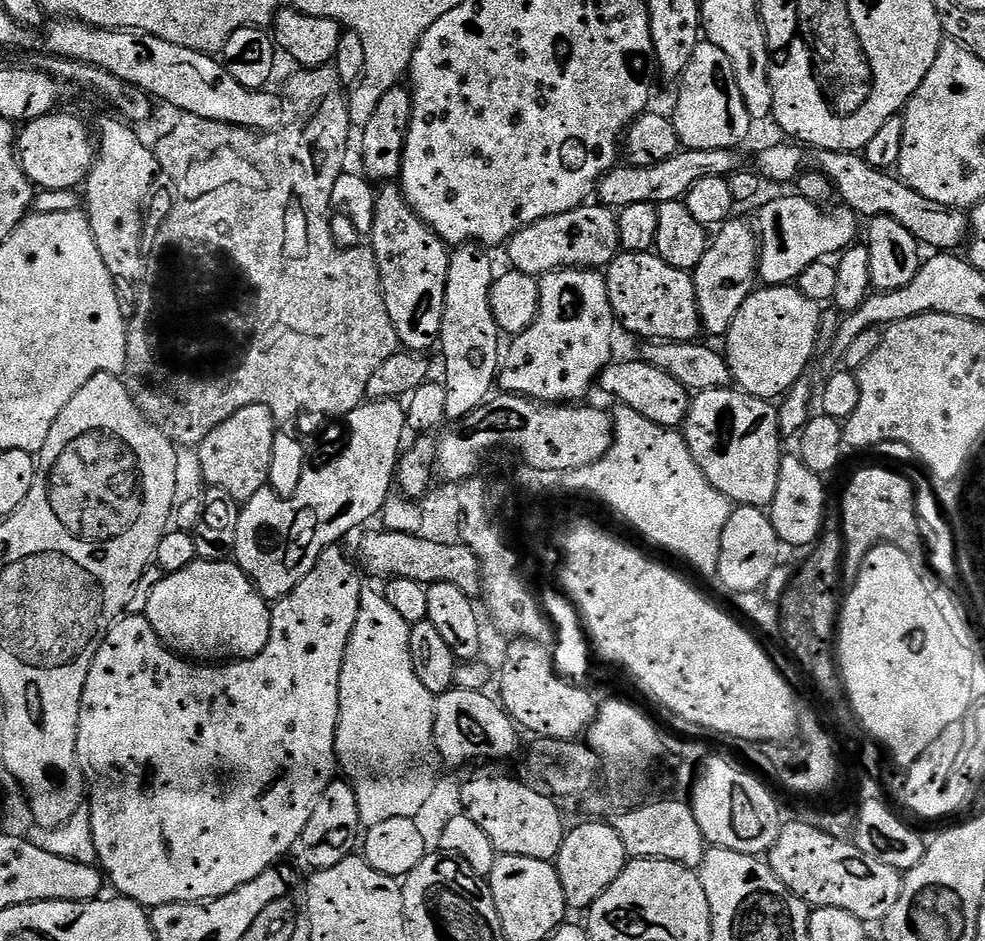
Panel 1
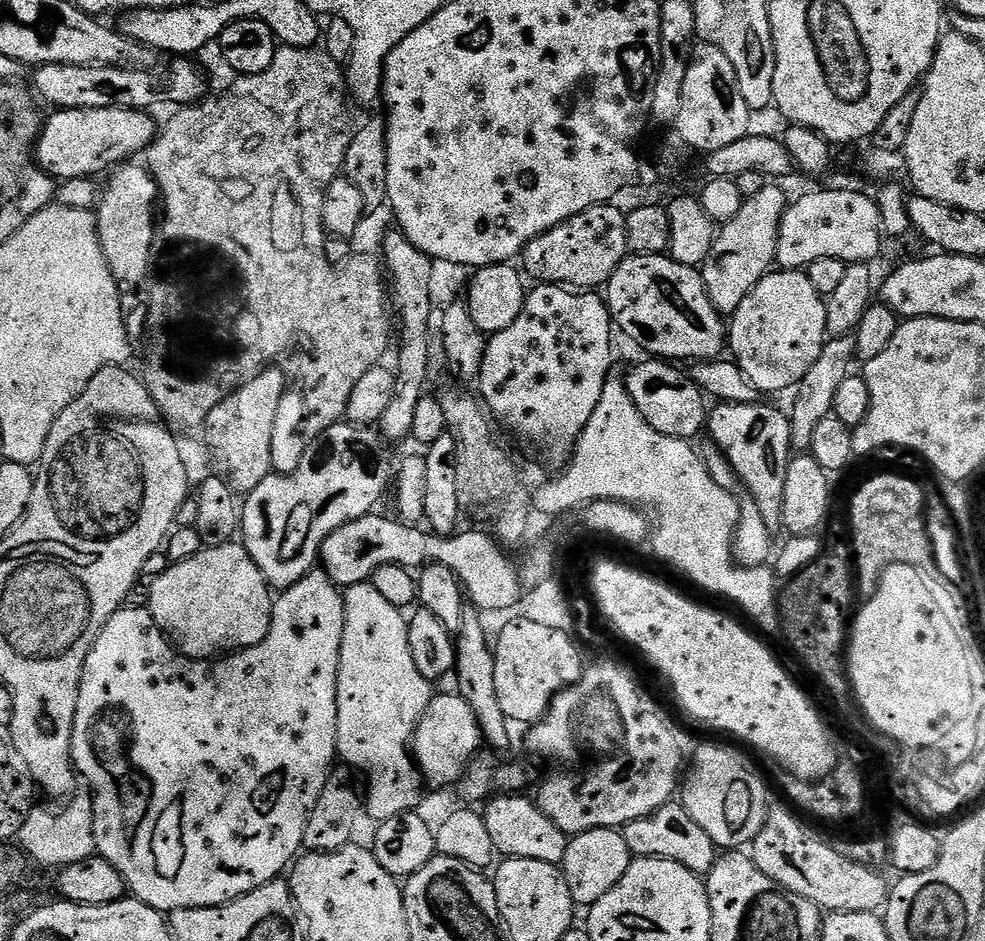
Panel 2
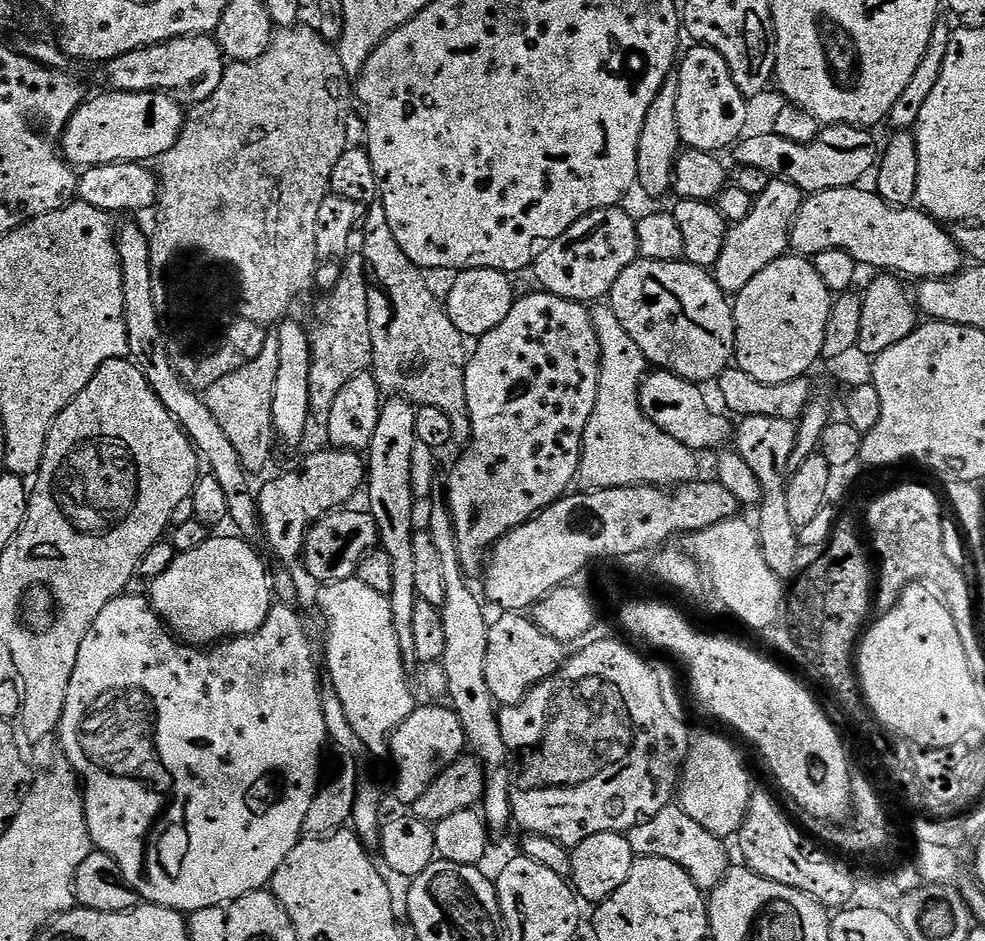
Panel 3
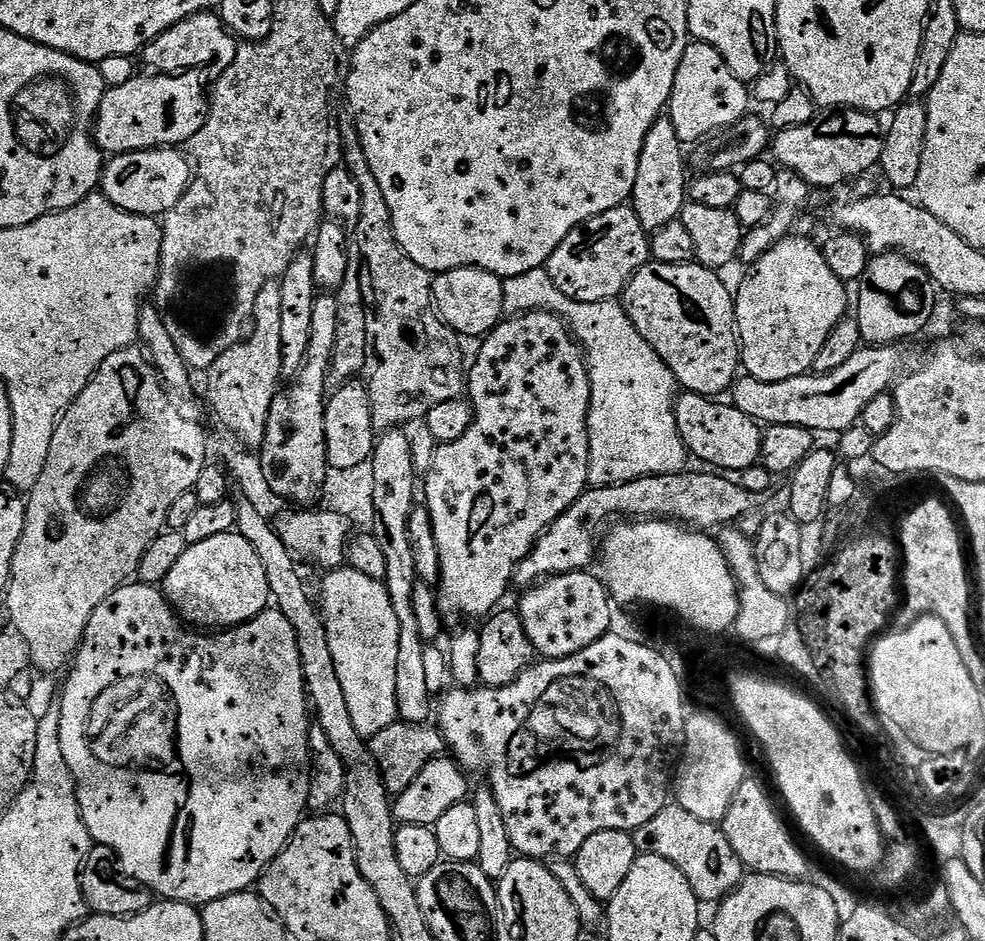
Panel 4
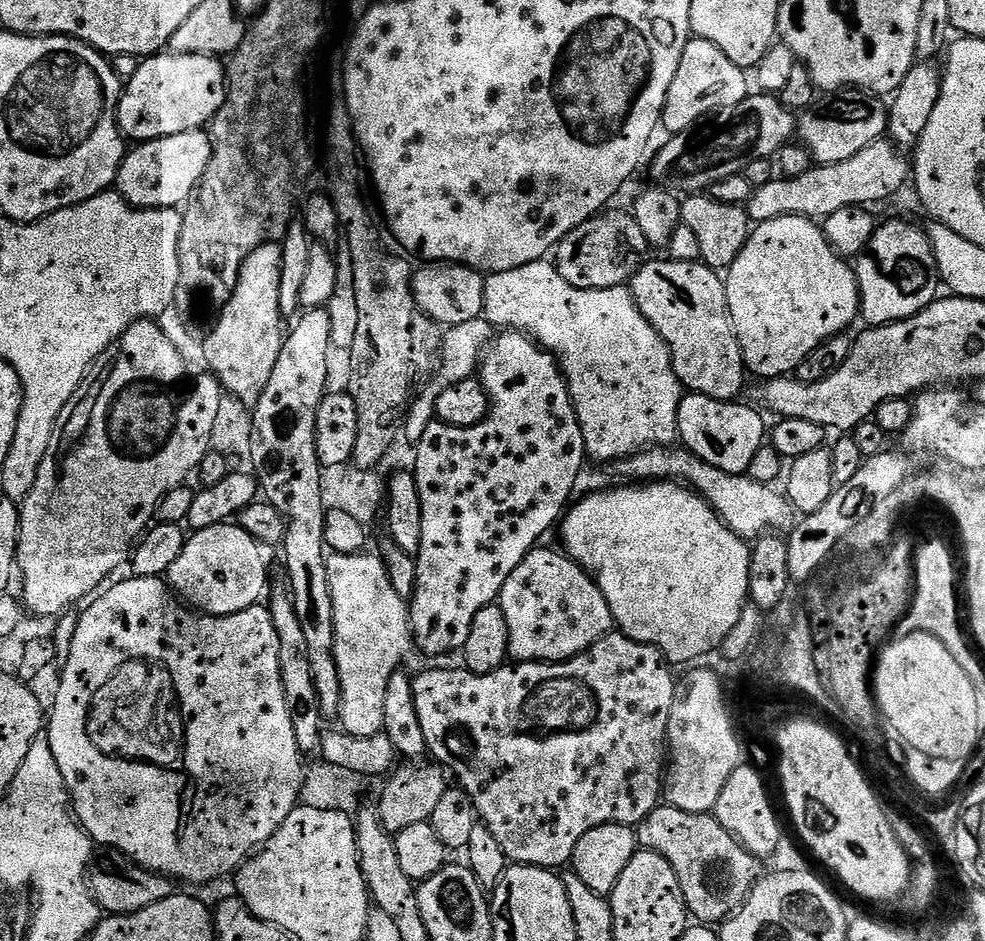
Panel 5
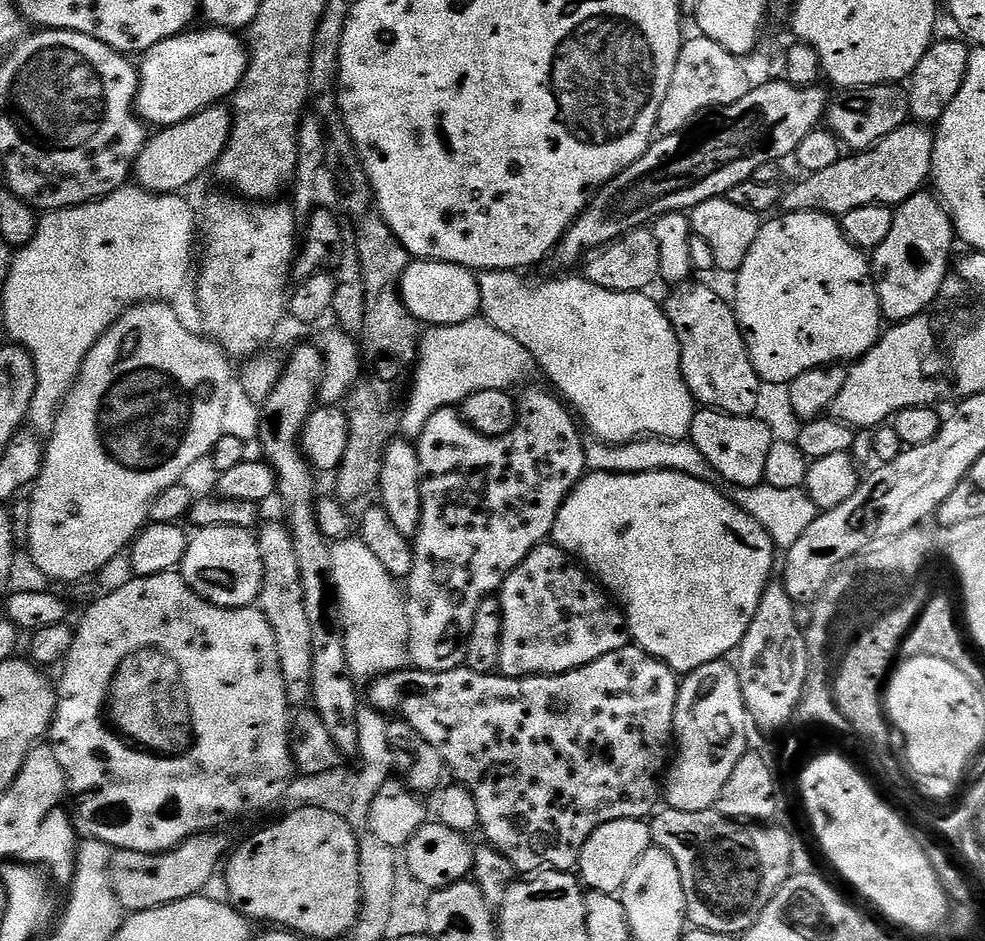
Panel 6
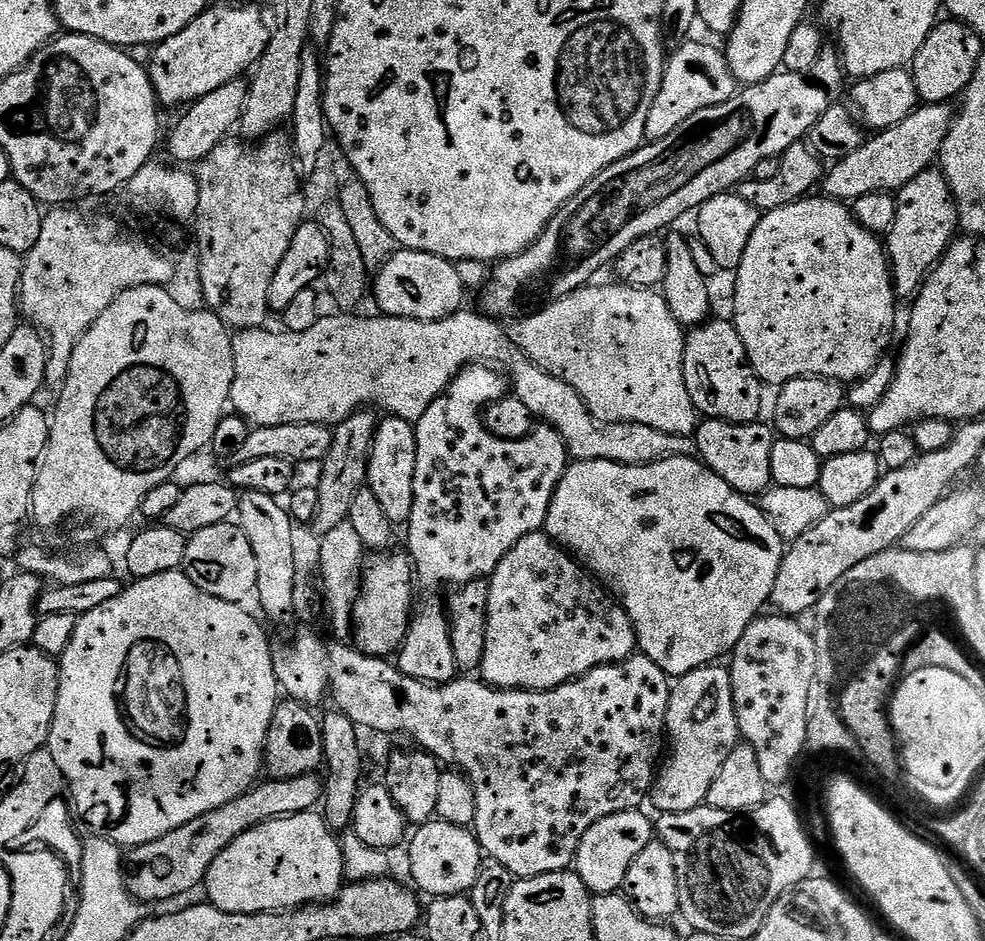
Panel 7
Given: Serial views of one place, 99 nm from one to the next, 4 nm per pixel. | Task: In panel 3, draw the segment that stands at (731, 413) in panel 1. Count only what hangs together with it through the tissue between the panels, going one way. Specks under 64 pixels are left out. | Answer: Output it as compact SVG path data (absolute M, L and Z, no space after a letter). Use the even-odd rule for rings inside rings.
M746 416L739 421L734 432L735 451L746 458L750 470L754 470L758 482L762 482L764 498L758 505L760 524L755 525L756 533L760 535L762 558L766 558L766 566L770 566L770 570L774 570L774 574L782 578L788 578L788 575L791 577L797 571L796 563L802 553L799 531L796 523L790 519L790 510L786 506L786 485L789 478L786 466L790 463L790 450L794 450L795 437L796 424L782 418Z

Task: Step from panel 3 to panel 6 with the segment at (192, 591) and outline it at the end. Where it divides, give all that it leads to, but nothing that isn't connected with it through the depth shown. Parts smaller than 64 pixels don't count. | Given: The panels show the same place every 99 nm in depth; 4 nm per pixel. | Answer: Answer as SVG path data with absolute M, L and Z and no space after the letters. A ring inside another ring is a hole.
M218 525L216 528L201 528L188 542L184 560L179 573L184 581L201 596L220 608L247 608L255 605L260 598L262 586L262 554L256 545L256 536L246 528L232 528L230 525Z

